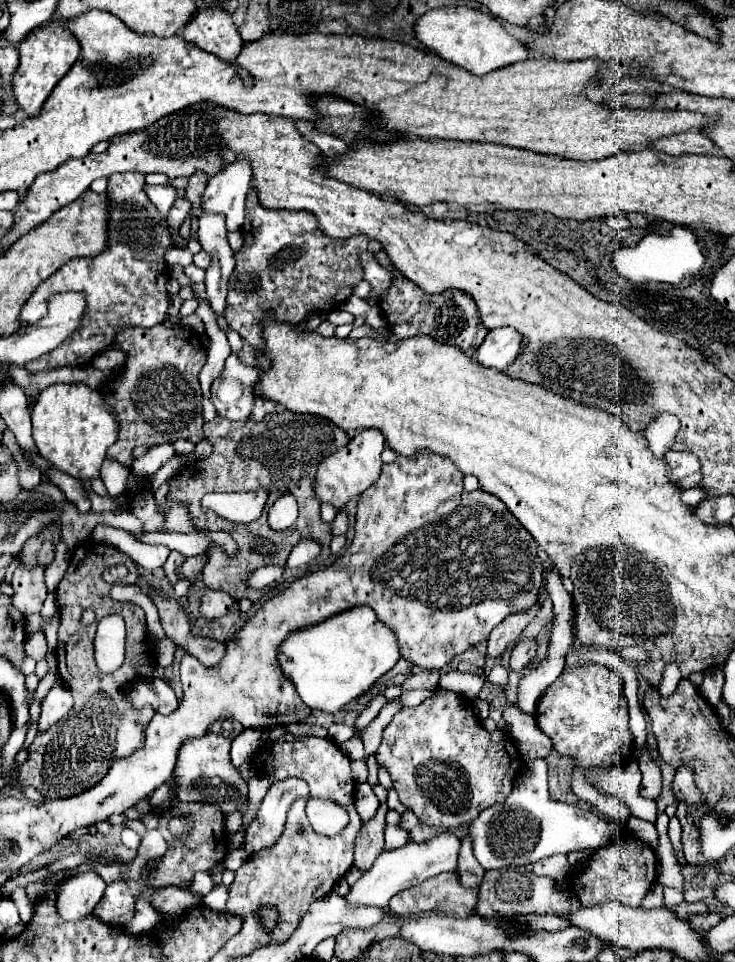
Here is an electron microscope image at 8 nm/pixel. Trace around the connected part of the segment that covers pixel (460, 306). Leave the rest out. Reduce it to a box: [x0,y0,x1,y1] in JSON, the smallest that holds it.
[379,276,489,356]

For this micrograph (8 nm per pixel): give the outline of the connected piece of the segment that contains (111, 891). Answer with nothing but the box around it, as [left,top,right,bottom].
[93,880,135,924]

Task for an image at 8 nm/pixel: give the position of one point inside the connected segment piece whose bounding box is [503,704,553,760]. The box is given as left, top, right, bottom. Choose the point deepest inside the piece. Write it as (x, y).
(532, 743)

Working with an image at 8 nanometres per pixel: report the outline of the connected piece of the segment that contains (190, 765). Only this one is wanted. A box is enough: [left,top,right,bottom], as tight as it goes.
[175,734,247,812]

